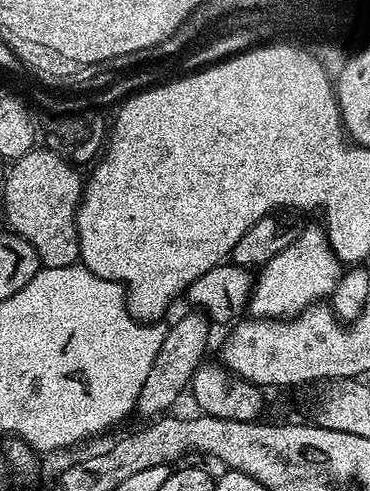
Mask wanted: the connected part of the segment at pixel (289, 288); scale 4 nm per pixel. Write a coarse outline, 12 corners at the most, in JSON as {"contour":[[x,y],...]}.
{"contour":[[320,225],[260,267],[255,318],[294,318],[342,273]]}

